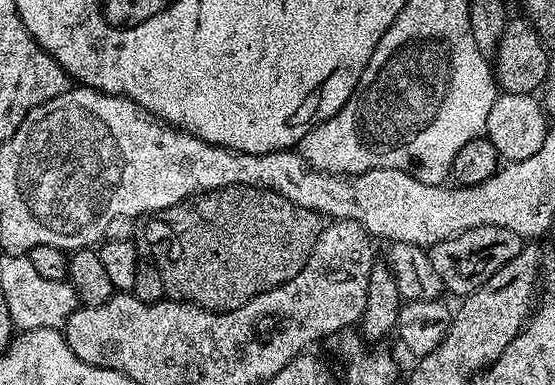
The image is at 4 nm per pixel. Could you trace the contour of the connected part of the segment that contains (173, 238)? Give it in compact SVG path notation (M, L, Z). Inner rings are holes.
M242 184L225 186L212 192L198 192L196 196L189 196L173 206L162 208L160 212L150 213L138 225L137 244L146 259L161 272L164 290L170 299L185 300L211 312L228 312L292 280L301 266L305 266L324 227L318 212L294 204L269 188Z

